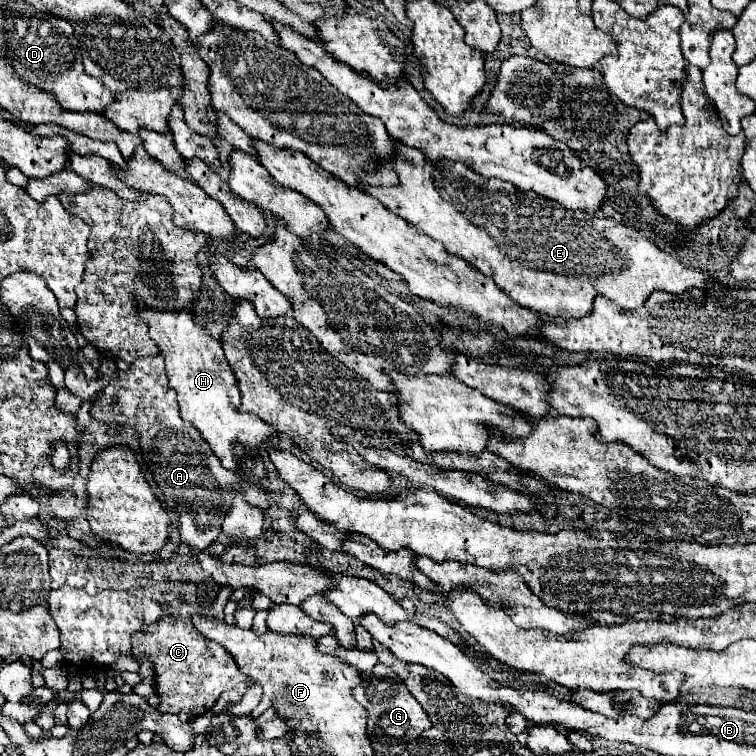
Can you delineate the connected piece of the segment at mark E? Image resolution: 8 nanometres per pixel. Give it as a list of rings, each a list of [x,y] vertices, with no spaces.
[[[399,145],[395,171],[401,181],[399,187],[367,187],[365,191],[379,199],[389,211],[419,227],[431,239],[441,241],[449,253],[463,257],[483,275],[491,273],[493,281],[513,295],[517,303],[525,303],[525,307],[551,317],[591,315],[597,295],[605,295],[621,309],[631,311],[641,307],[653,291],[683,293],[689,287],[703,289],[713,281],[707,271],[683,265],[677,251],[663,247],[667,241],[653,231],[633,229],[611,217],[589,217],[583,211],[569,211],[567,207],[553,203],[553,199],[545,199],[533,191],[523,193],[507,181],[481,179],[481,175],[471,173],[463,163],[445,159],[433,163],[419,149]]]

